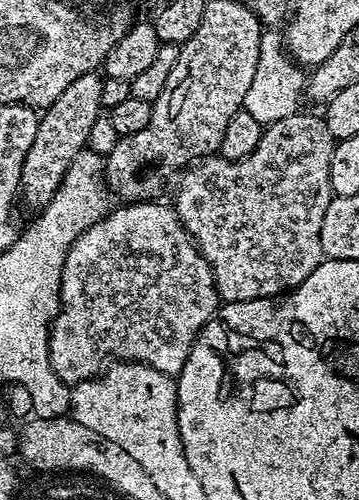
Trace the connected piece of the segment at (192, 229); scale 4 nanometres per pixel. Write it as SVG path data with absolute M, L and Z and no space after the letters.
M298 111L287 118L277 119L276 122L267 125L262 130L260 142L244 158L237 158L236 161L227 161L223 156L212 155L202 158L194 167L182 170L181 176L178 178L178 181L180 180L179 190L175 193L173 208L179 217L179 222L183 224L183 230L191 237L199 248L199 253L209 263L220 302L252 301L262 297L280 296L295 289L325 260L321 251L321 219L325 219L325 207L329 207L333 196L330 187L329 165L336 142L335 136L330 133L329 127L322 116L317 115L317 117L314 117L311 113Z

